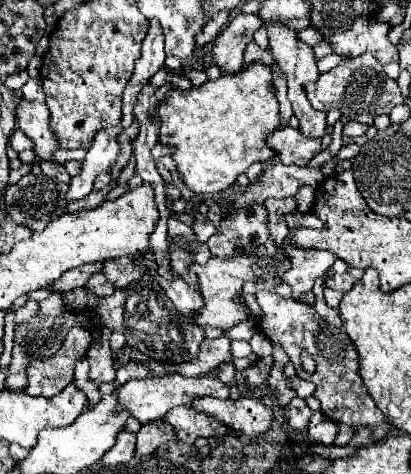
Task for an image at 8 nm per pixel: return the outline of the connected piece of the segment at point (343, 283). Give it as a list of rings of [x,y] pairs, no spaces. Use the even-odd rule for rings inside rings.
[[[349,273],[333,275],[333,277],[329,277],[329,279],[327,279],[327,287],[337,289],[337,291],[341,291],[341,293],[347,293],[355,283],[357,283],[357,279],[355,279],[353,275],[349,275]]]

